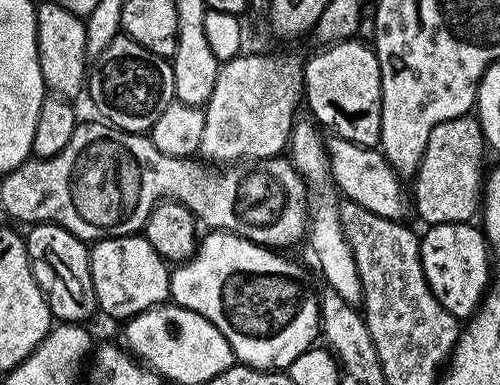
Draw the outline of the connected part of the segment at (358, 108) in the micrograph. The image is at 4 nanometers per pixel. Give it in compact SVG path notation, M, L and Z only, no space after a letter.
M357 38L332 43L318 50L322 51L304 63L305 106L310 106L315 115L313 118L337 138L347 139L361 147L377 148L382 112L382 74L378 54L369 42Z

